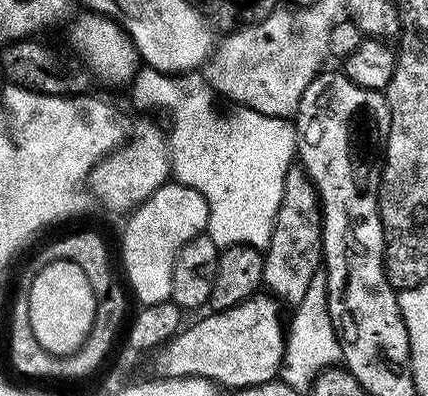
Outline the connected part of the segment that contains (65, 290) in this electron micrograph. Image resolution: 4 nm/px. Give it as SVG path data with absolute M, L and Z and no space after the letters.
M54 260L36 271L28 294L28 320L31 337L54 356L78 351L91 335L96 298L86 274L71 260Z

